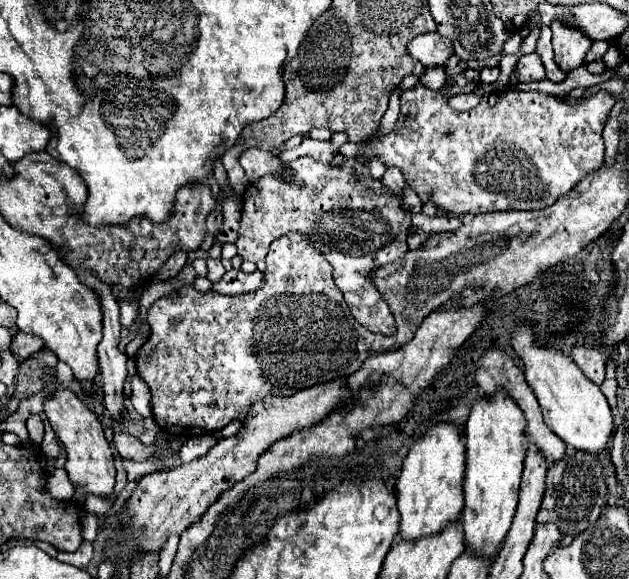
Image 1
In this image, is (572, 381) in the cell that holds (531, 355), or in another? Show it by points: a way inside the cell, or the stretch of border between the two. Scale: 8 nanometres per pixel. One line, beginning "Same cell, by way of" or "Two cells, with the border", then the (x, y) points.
Same cell, by way of (560, 367)

